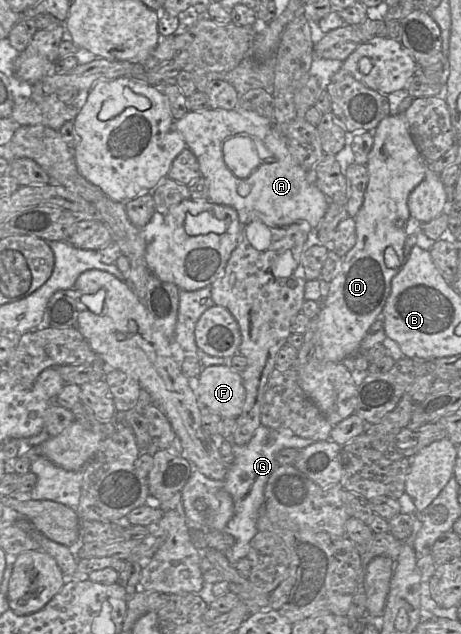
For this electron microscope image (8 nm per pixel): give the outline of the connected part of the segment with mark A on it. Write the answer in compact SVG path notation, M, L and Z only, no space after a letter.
M206 109L198 112L188 111L181 119L175 120L174 126L176 130L183 136L187 148L193 152L198 160L201 177L205 179L209 190L208 200L211 203L231 208L237 215L238 220L242 226L248 225L251 222L263 222L271 228L279 228L295 223L307 222L312 229L315 229L324 217L328 208L328 199L314 184L316 181L315 170L305 171L295 162L289 152L285 137L276 128L272 120L262 117L255 112L243 109Z

